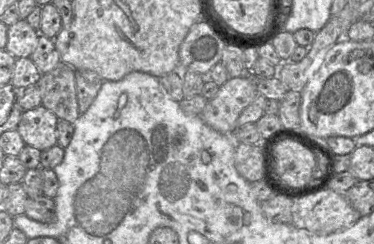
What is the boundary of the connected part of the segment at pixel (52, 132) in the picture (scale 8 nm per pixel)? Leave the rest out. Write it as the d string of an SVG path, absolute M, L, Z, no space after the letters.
M43 105L23 111L16 127L25 145L45 151L57 144L59 119Z

